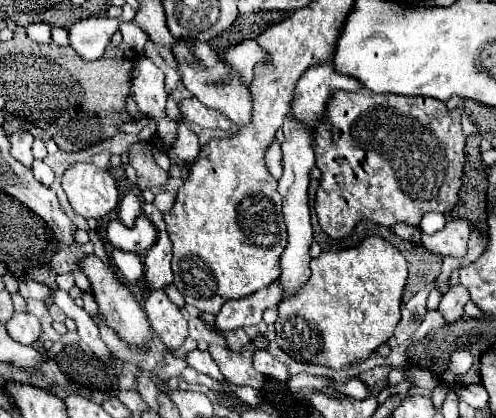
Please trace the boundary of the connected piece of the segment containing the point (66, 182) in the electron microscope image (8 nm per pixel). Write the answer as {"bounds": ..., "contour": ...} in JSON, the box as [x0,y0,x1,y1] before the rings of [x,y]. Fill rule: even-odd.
{"bounds":[62,163,120,219],"contour":[[[76,163],[62,175],[62,187],[76,213],[102,219],[118,209],[120,197],[112,175],[90,163]]]}

